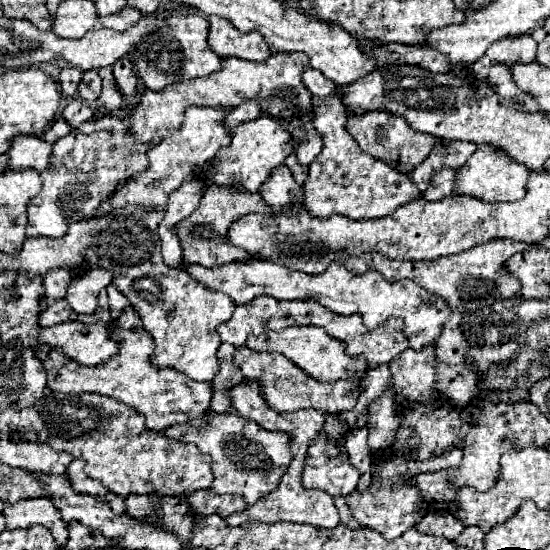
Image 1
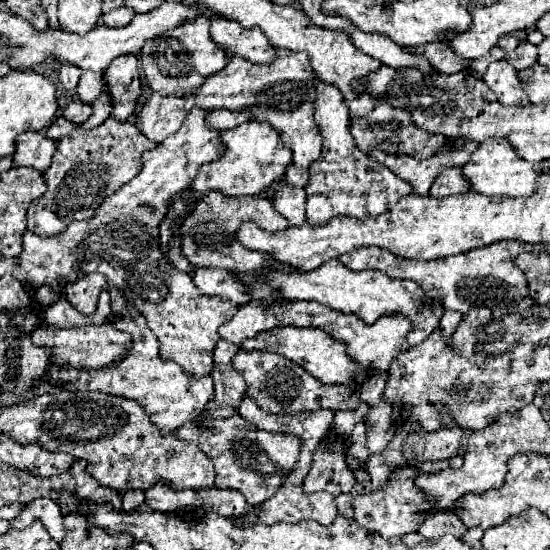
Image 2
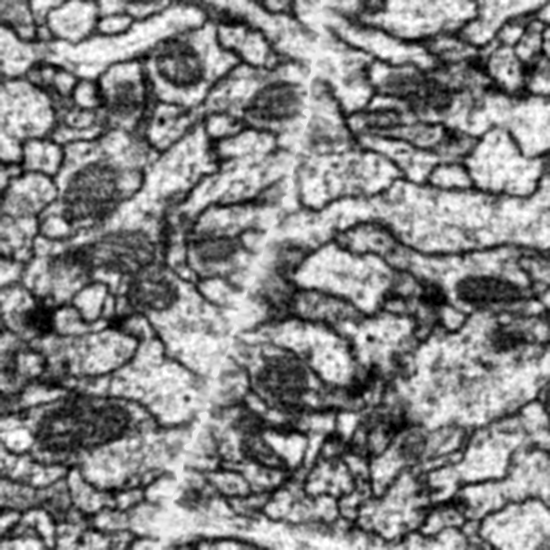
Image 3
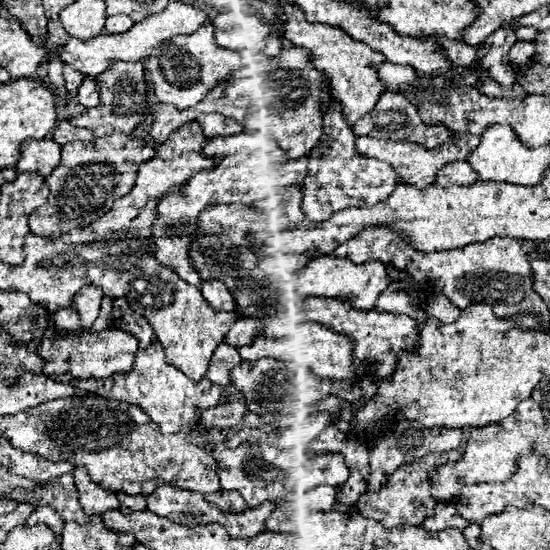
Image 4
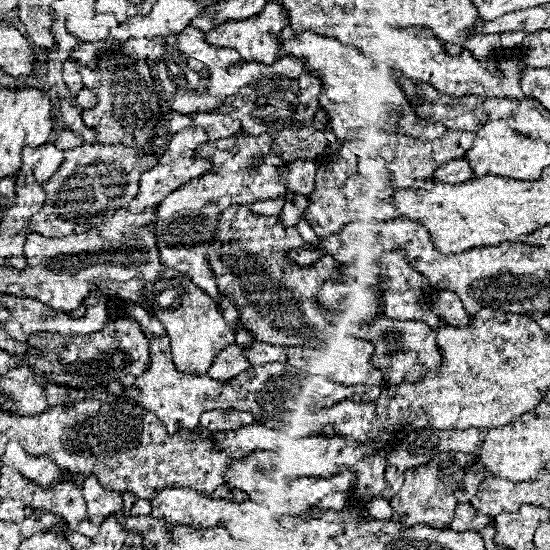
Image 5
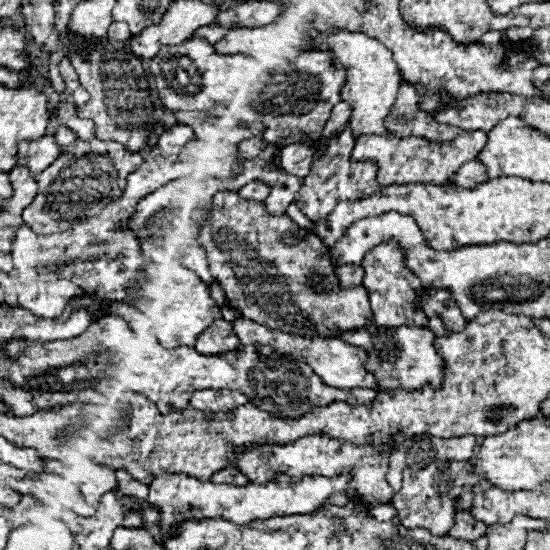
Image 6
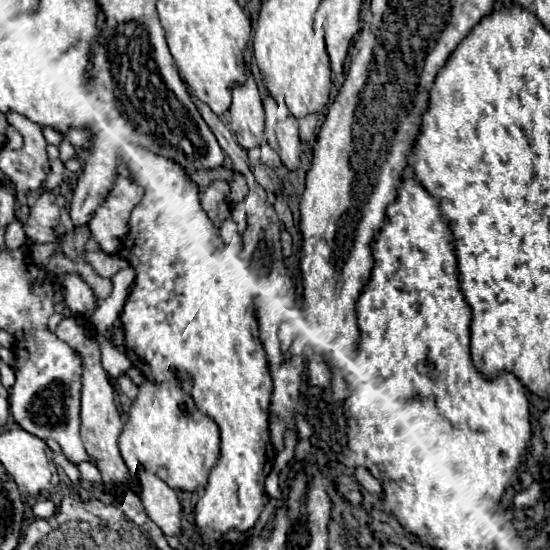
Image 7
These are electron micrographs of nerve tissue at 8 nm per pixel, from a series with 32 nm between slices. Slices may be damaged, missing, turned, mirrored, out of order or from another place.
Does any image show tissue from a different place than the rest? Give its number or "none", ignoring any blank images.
7

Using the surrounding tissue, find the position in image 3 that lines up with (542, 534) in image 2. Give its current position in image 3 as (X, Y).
(540, 522)

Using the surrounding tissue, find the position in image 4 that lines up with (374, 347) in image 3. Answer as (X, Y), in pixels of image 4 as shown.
(372, 342)

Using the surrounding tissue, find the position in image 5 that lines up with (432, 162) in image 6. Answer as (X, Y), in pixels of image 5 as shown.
(421, 159)

